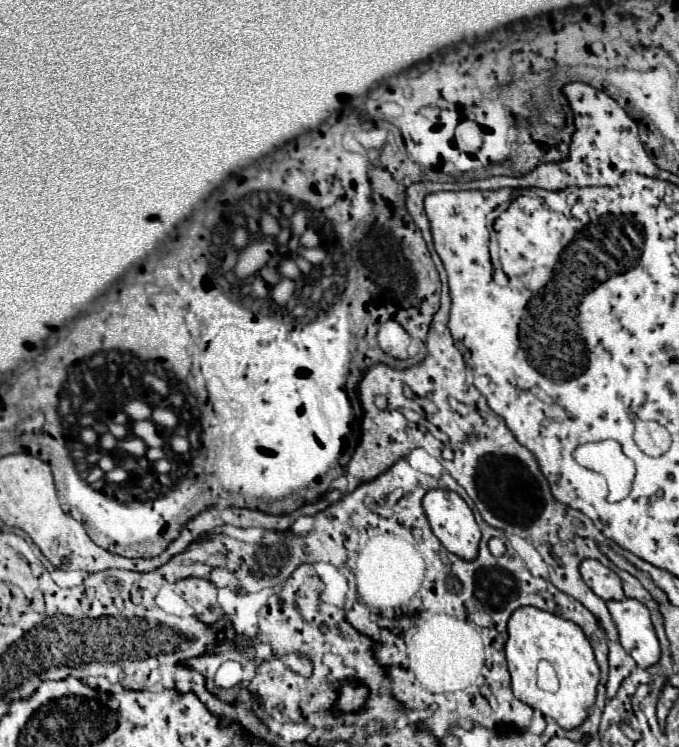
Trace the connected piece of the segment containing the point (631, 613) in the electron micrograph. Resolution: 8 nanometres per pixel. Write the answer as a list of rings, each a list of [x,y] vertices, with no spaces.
[[[635,599],[607,601],[607,609],[619,633],[623,649],[635,659],[641,669],[655,665],[661,657],[661,647],[651,625],[649,609]]]

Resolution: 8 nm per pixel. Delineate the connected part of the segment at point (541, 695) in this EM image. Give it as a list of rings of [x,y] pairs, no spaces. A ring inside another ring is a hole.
[[[519,607],[511,615],[507,629],[509,639],[505,645],[505,655],[513,679],[515,697],[533,709],[539,709],[545,717],[553,719],[563,729],[579,727],[587,719],[589,707],[595,703],[595,691],[601,677],[591,643],[587,641],[581,627],[573,621],[561,619],[535,607]],[[543,659],[555,665],[559,677],[559,689],[555,693],[547,693],[537,687],[537,663]]]

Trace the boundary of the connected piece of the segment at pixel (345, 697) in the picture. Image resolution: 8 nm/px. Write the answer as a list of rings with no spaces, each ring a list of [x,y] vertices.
[[[349,683],[349,685],[343,685],[341,689],[341,697],[337,701],[337,709],[347,713],[347,711],[357,711],[363,707],[365,703],[365,697],[367,697],[367,687],[359,687],[355,683]]]

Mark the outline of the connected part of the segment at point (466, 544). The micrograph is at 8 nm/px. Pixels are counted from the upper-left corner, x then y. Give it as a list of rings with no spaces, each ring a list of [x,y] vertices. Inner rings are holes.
[[[433,489],[423,497],[423,509],[427,513],[427,519],[431,523],[433,533],[437,535],[437,539],[441,541],[441,545],[449,553],[453,553],[453,555],[457,555],[465,561],[473,561],[477,557],[481,531],[479,531],[479,525],[475,523],[473,511],[469,509],[469,505],[457,493],[445,491],[445,489]]]

